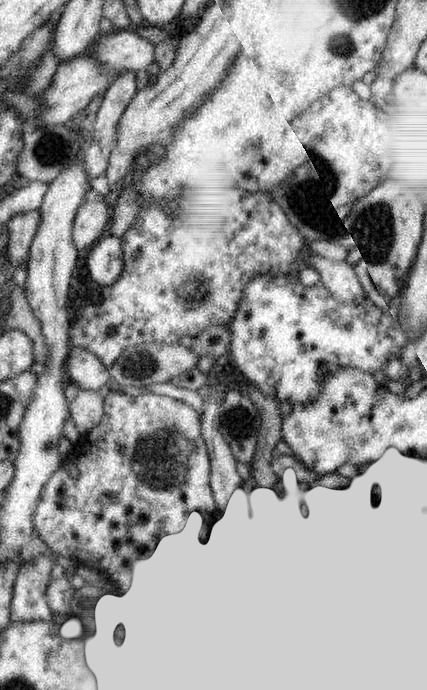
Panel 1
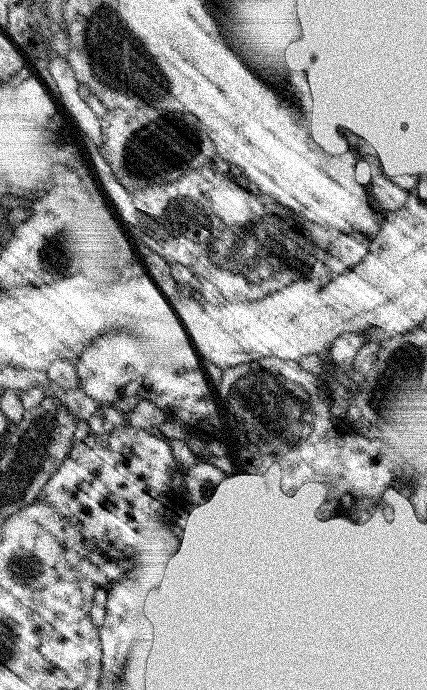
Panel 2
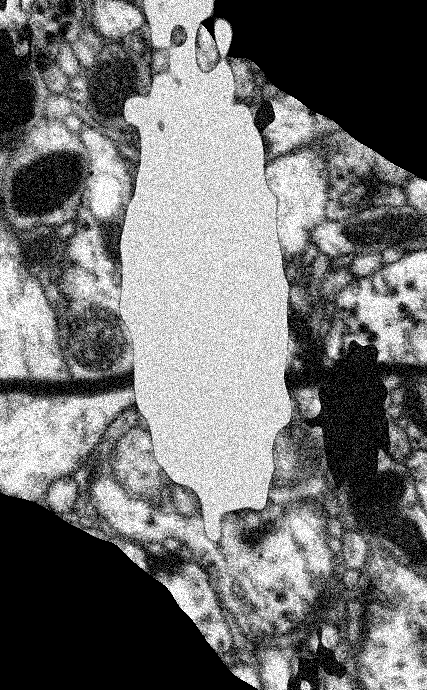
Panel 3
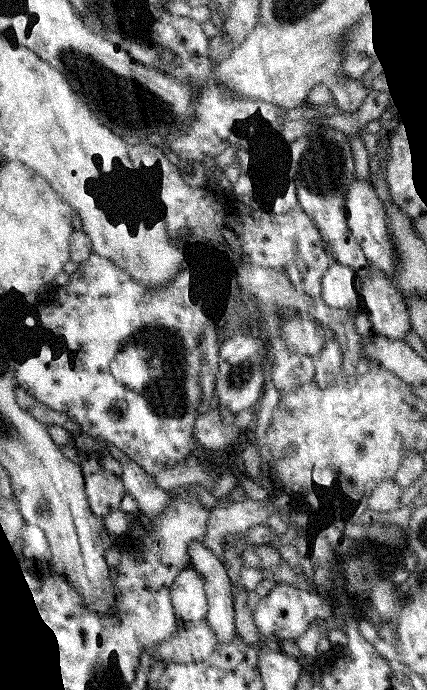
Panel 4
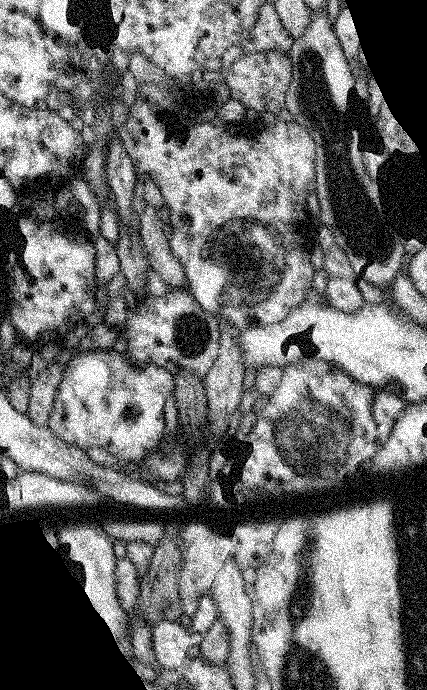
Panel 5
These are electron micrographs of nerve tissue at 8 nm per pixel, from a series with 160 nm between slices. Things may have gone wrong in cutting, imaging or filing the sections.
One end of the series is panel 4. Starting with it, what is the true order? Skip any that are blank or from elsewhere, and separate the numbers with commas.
4, 1, 5, 2, 3

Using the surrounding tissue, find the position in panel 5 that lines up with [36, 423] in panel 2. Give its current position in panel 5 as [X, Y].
[10, 392]

